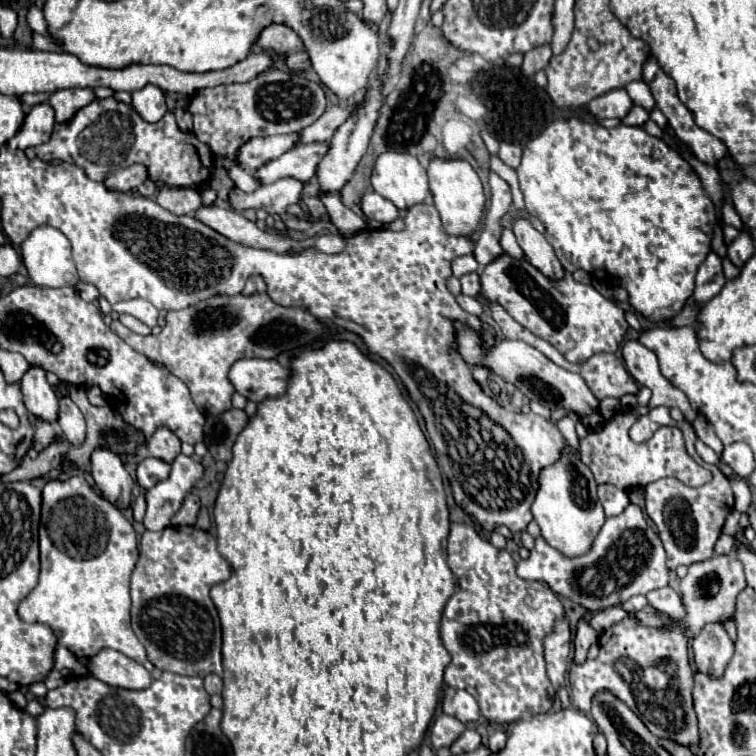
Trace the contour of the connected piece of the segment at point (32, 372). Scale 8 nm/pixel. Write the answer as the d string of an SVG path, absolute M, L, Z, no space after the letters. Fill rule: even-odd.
M31 367L23 375L21 389L23 389L23 403L29 413L51 425L57 423L59 401L53 387L47 383L45 371L41 367Z

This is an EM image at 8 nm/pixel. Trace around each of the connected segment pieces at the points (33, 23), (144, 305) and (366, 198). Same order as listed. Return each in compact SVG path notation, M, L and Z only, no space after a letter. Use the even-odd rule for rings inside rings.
M31 5L31 7L29 7L29 11L27 11L27 23L29 23L29 27L31 27L35 33L47 35L45 17L43 17L43 11L41 11L37 5Z
M129 299L129 301L119 301L113 305L113 311L117 313L129 313L133 317L137 317L139 321L143 321L149 327L157 325L157 317L159 311L145 299Z
M365 193L361 199L361 211L365 213L367 219L375 219L387 225L399 217L397 207L385 197L381 197L379 193Z

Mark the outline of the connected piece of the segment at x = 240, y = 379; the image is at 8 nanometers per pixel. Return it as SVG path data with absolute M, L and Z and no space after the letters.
M239 359L229 371L229 379L237 393L255 403L283 395L289 377L291 371L287 367L269 359Z

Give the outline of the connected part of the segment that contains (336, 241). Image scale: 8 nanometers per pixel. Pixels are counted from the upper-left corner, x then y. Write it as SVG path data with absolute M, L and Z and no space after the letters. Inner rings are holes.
M321 235L317 237L317 243L315 243L315 249L321 251L321 253L341 253L345 249L345 239L341 235Z

